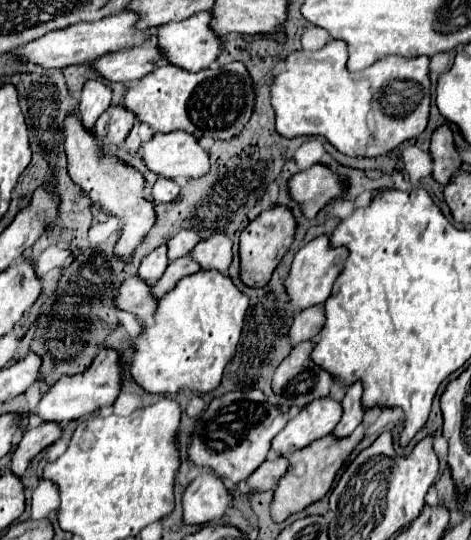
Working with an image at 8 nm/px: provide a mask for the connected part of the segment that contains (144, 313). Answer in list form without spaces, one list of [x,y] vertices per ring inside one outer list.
[[[129,277],[121,283],[115,299],[115,307],[133,313],[137,319],[145,321],[155,313],[155,299],[151,297],[151,287],[139,277]]]

